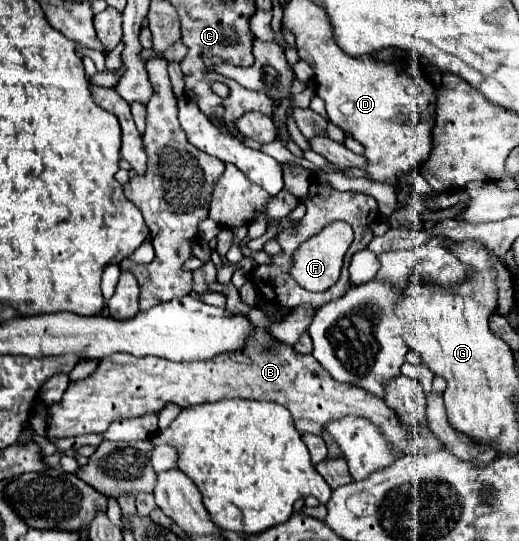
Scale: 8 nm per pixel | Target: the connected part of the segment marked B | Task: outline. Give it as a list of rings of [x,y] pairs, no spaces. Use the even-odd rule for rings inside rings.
[[[260,327],[256,329],[256,335],[248,341],[248,345],[244,349],[220,353],[208,361],[194,361],[194,363],[180,361],[180,363],[176,363],[176,361],[166,361],[162,357],[130,357],[130,355],[110,355],[110,357],[102,359],[92,375],[88,375],[86,379],[72,381],[68,385],[68,389],[64,391],[62,399],[58,403],[48,405],[46,437],[48,439],[62,439],[62,437],[74,437],[74,435],[86,435],[86,433],[104,433],[116,417],[138,417],[138,415],[144,415],[148,411],[160,411],[168,401],[174,401],[180,407],[190,407],[190,405],[214,403],[214,401],[222,401],[222,399],[262,399],[262,401],[272,401],[272,403],[284,405],[292,413],[294,425],[300,433],[316,433],[316,435],[324,437],[324,441],[328,443],[328,449],[330,449],[328,457],[342,457],[342,453],[340,453],[338,445],[326,435],[324,425],[328,421],[340,419],[344,415],[368,417],[370,421],[374,421],[382,429],[384,437],[402,453],[424,455],[424,453],[438,451],[442,447],[442,443],[434,435],[426,437],[424,433],[420,433],[416,437],[410,437],[406,433],[404,425],[400,423],[398,415],[382,399],[354,387],[354,385],[334,381],[332,377],[326,375],[326,371],[318,365],[318,361],[314,361],[312,355],[296,353],[292,347],[274,341],[266,333],[266,329],[260,329]]]

